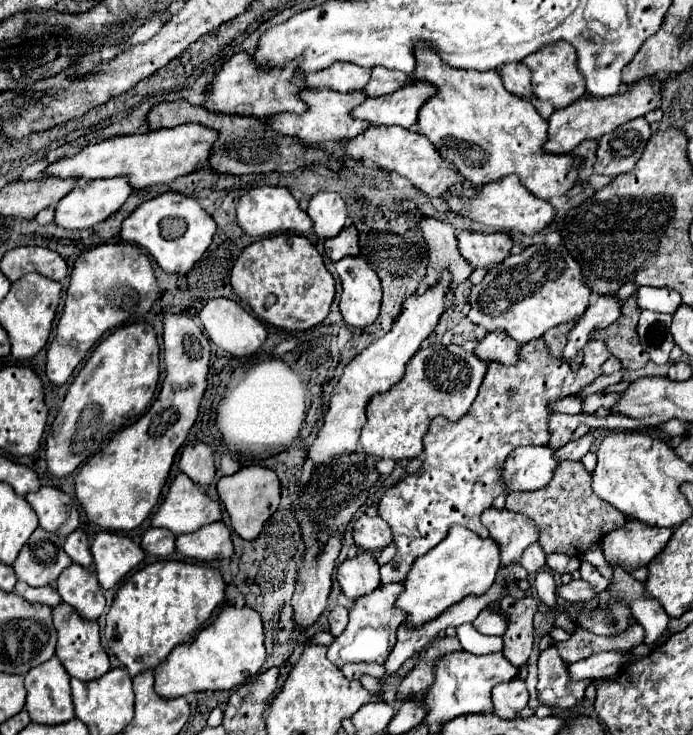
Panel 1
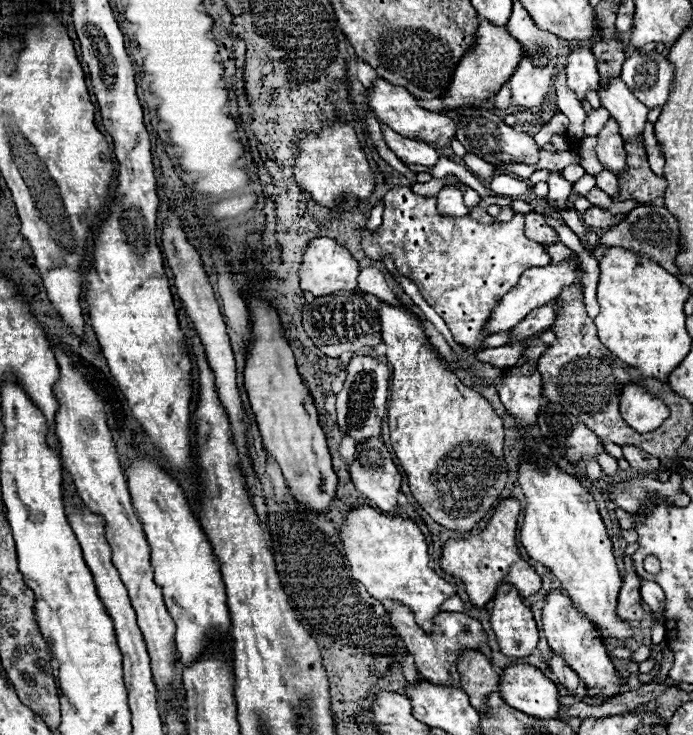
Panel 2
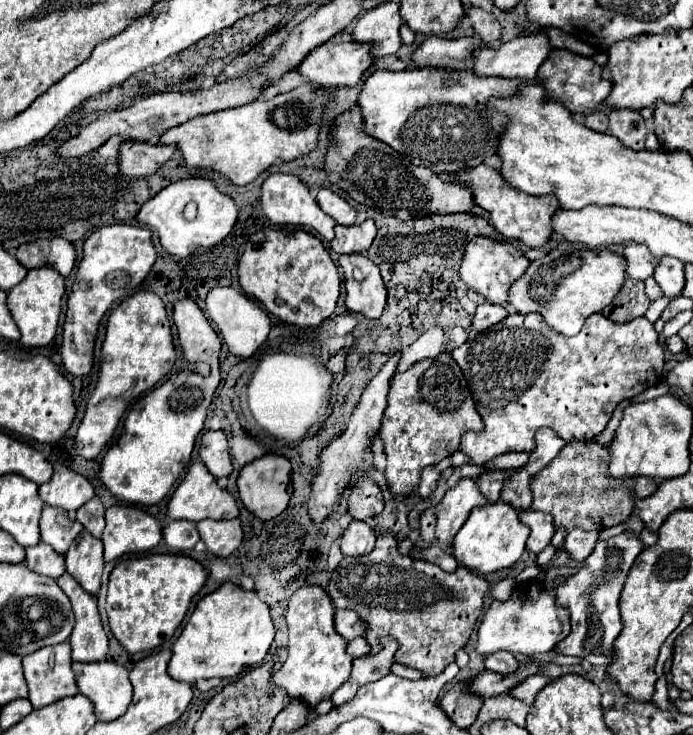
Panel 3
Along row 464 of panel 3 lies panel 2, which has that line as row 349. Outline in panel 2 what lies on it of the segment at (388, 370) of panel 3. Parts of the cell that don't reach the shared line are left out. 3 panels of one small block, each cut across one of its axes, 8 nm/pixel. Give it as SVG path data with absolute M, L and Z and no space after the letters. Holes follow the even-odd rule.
M360 288L310 298L308 304L302 306L302 326L308 332L314 346L318 346L328 358L338 358L342 352L358 352L380 344L380 306L382 302L376 296L366 294Z

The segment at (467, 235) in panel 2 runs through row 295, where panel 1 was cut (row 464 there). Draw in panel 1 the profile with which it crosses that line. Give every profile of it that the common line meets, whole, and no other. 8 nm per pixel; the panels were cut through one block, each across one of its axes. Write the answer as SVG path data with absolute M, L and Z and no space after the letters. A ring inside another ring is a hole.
M532 340L522 346L520 356L522 360L518 366L490 362L470 412L458 422L450 422L442 416L434 418L428 434L424 436L420 472L406 476L382 494L378 514L390 526L396 544L396 556L380 568L382 584L402 582L414 558L426 554L442 542L452 524L462 524L484 540L490 538L480 522L480 514L492 506L496 496L508 494L502 480L506 456L516 446L548 444L548 402L576 394L594 382L602 376L600 366L612 354L600 340L590 340L584 348L582 366L572 370L568 362L554 358L542 340Z

